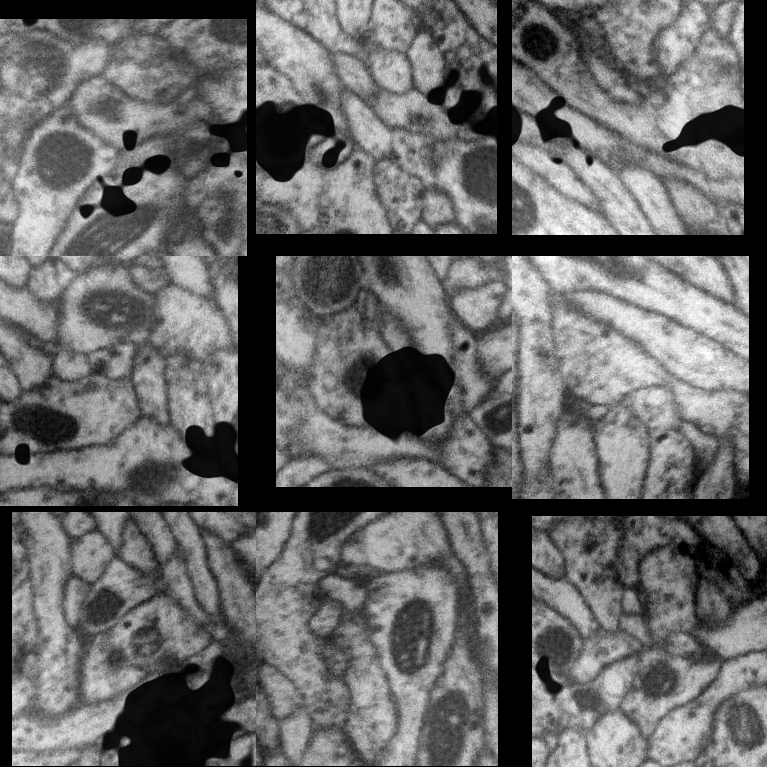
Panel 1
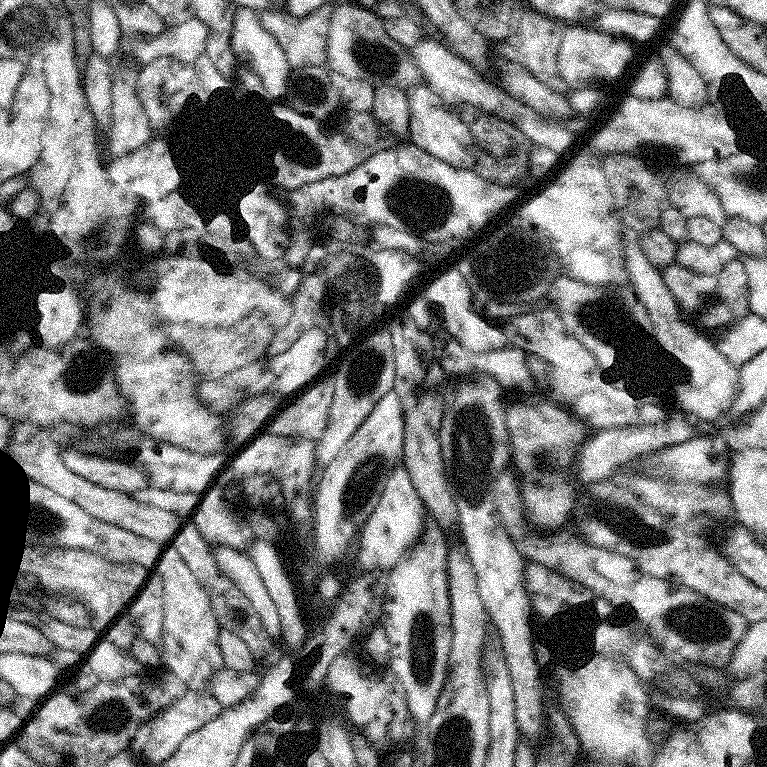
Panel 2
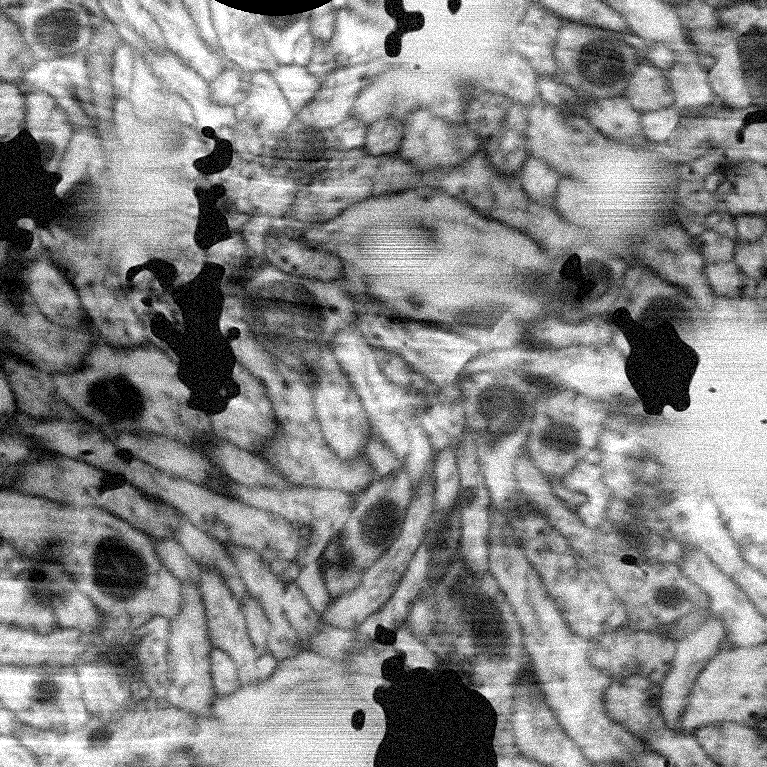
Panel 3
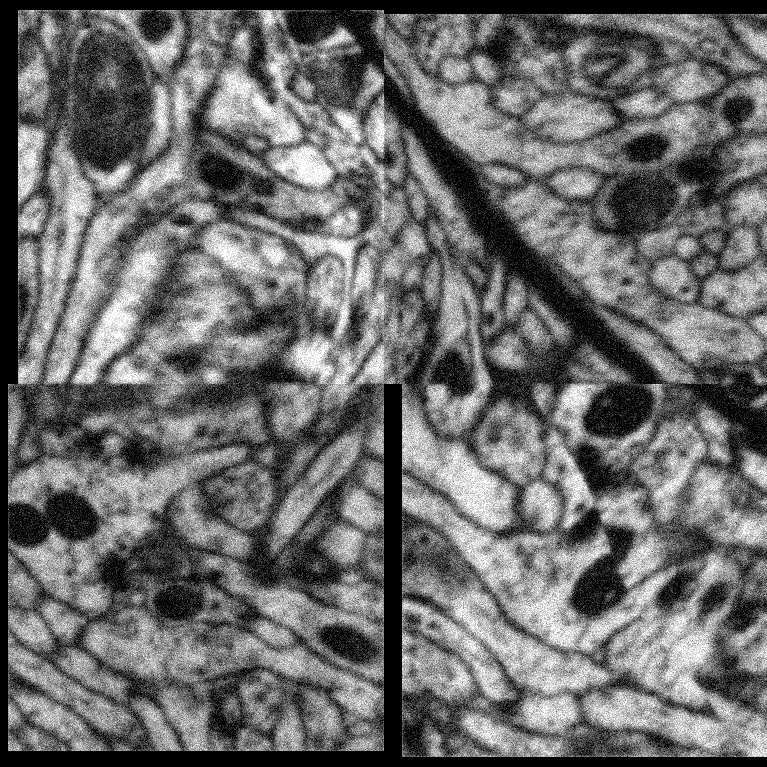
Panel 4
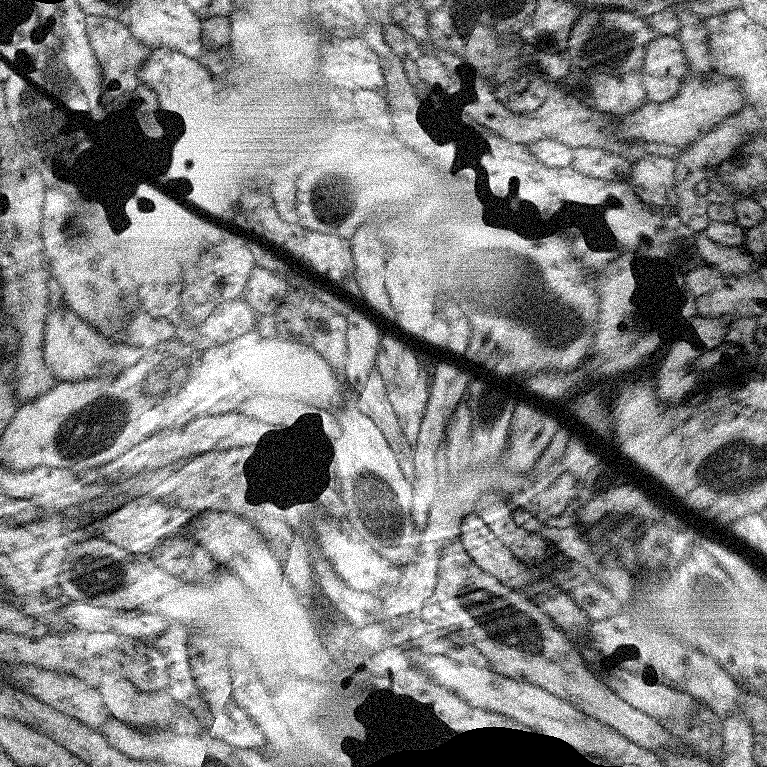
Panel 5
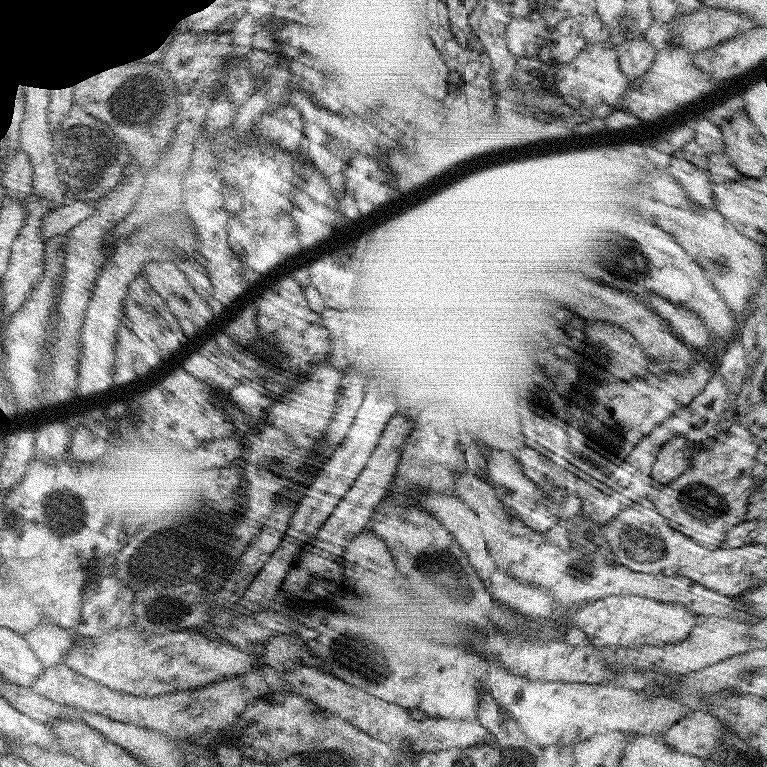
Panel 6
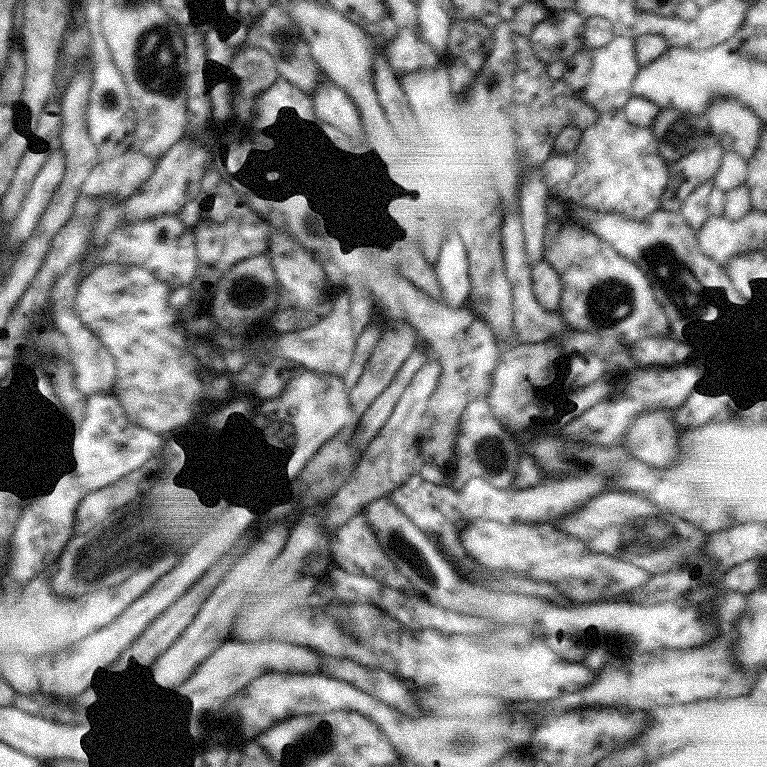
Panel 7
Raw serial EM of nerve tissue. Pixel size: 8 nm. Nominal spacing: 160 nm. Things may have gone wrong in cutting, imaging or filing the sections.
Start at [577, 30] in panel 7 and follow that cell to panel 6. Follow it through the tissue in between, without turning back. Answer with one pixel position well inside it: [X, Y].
[525, 38]

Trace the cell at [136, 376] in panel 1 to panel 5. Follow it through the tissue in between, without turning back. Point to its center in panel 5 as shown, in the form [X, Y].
[371, 108]

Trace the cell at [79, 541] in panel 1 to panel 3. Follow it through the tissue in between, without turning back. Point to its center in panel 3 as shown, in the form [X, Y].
[123, 64]

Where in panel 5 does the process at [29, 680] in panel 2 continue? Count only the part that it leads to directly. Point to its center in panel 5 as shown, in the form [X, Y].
[67, 693]

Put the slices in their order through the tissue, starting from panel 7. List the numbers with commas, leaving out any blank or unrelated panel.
7, 6, 4, 5, 3, 2, 1

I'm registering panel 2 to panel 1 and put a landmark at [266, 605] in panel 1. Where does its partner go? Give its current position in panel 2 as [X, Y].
[302, 616]

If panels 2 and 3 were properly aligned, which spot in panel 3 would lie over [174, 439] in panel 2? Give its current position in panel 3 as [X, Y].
[167, 422]

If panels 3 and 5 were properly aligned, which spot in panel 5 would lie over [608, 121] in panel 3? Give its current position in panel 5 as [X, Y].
[617, 98]

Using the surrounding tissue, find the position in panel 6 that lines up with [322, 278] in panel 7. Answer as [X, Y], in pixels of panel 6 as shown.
[307, 310]

